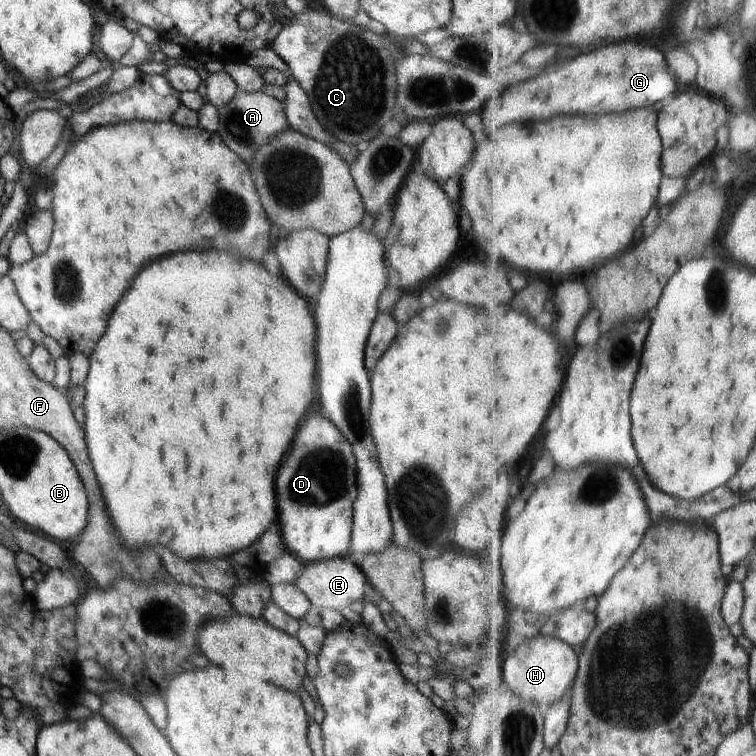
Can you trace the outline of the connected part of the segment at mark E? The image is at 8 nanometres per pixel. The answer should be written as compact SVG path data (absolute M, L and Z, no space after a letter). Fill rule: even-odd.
M336 557L328 560L311 561L304 565L294 582L296 588L300 588L311 605L319 609L334 609L337 611L350 607L352 602L358 602L365 598L365 584L367 582L365 572L349 557Z

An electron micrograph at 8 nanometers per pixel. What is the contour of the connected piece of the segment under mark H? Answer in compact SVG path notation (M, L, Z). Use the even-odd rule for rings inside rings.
M534 632L522 633L518 636L520 648L512 652L509 648L503 664L503 672L511 689L520 694L524 700L534 702L538 706L548 704L554 706L566 698L566 694L573 690L578 672L581 669L580 657L569 642L547 634Z

